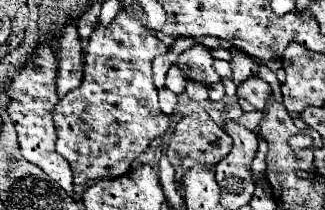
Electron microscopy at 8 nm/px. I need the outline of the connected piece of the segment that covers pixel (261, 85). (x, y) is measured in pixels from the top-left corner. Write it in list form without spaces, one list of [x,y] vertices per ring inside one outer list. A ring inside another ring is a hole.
[[[250,77],[238,87],[236,95],[242,99],[248,99],[256,109],[264,109],[264,107],[268,107],[268,99],[272,95],[272,89],[260,77]]]

